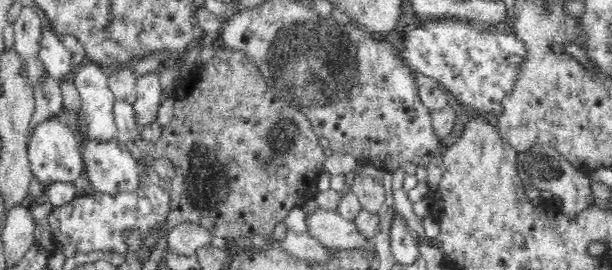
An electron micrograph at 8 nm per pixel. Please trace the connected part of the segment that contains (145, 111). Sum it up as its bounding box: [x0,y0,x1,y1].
[128,71,163,138]

